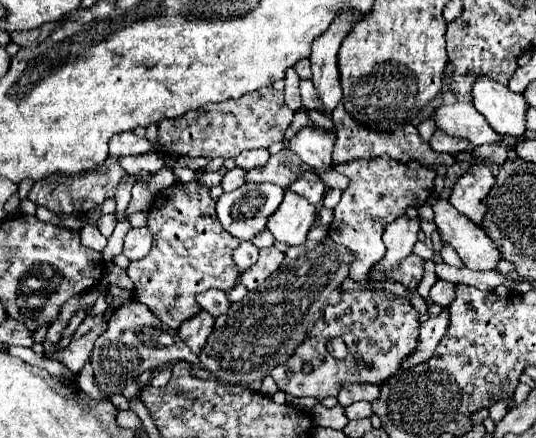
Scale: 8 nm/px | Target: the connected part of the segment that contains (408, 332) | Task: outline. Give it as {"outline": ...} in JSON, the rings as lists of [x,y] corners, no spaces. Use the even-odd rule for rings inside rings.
{"outline":[[[372,288],[360,292],[344,292],[340,304],[328,306],[324,316],[316,322],[316,328],[308,334],[308,340],[296,348],[288,362],[272,370],[272,378],[278,388],[292,396],[312,396],[324,400],[326,396],[338,396],[344,384],[384,384],[394,376],[402,362],[408,360],[420,340],[420,312],[400,296],[386,298],[376,296]],[[340,336],[348,346],[348,356],[336,360],[326,350],[326,338]]]}

